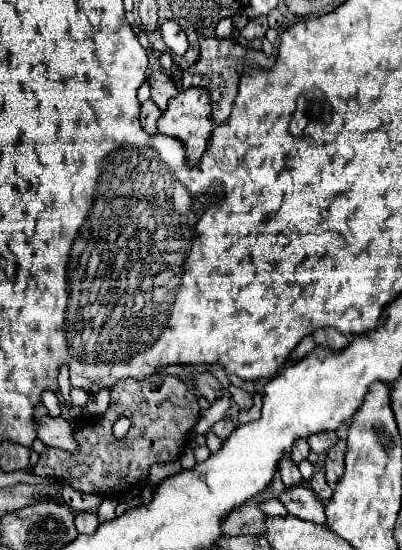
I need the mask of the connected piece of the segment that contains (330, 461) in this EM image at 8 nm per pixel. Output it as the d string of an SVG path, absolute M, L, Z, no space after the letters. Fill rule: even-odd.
M339 440L335 446L329 448L329 452L323 458L325 464L325 478L329 482L329 486L333 488L335 482L339 480L339 474L343 474L343 446L345 442Z

